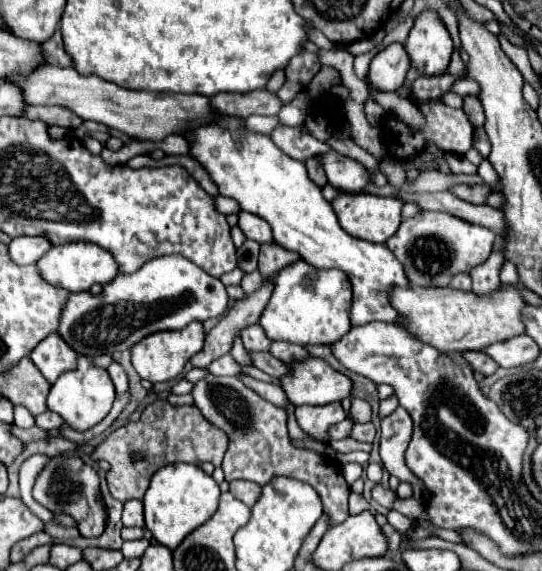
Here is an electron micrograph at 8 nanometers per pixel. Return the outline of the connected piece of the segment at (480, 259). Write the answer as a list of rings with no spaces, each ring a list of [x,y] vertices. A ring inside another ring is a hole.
[[[420,211],[416,217],[404,219],[398,231],[386,241],[386,247],[404,265],[404,271],[412,285],[420,287],[448,287],[452,275],[470,271],[484,263],[494,249],[496,235],[480,225],[462,221],[450,213]]]

